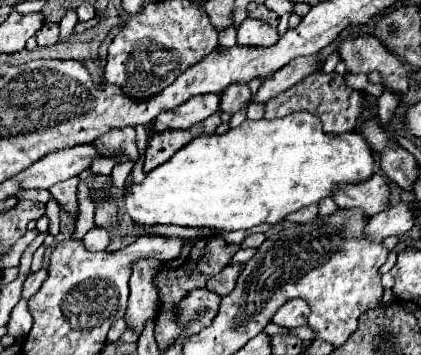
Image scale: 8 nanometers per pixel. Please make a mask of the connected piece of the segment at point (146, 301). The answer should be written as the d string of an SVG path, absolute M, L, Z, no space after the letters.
M142 259L132 265L130 299L128 299L128 311L124 315L124 321L136 335L142 335L142 325L146 325L146 321L156 315L158 293L152 285L152 279L160 267L162 263L154 259L150 261Z

